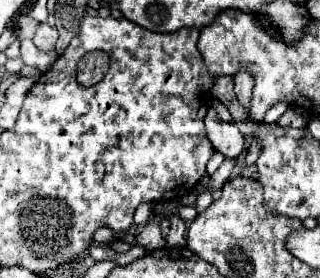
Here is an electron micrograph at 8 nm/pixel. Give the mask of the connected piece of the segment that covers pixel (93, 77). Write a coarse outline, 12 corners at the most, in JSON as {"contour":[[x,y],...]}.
{"contour":[[89,52],[77,64],[81,86],[97,84],[109,70],[105,52]]}

